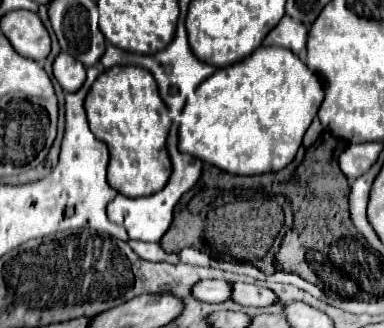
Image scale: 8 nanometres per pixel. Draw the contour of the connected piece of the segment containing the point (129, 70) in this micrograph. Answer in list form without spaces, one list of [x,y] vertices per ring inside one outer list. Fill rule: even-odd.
[[[140,66],[104,70],[86,96],[86,114],[92,134],[108,144],[108,184],[124,196],[150,196],[168,184],[172,160],[166,148],[172,116],[160,100],[154,76]]]

